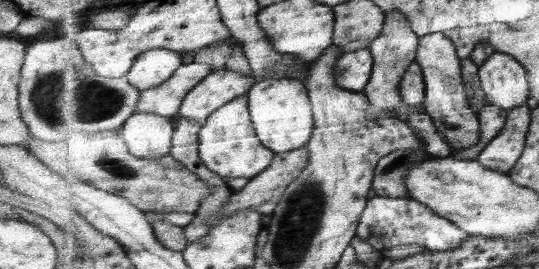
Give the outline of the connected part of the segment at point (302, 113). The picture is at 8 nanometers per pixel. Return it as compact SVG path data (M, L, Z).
M292 77L266 78L258 81L248 94L258 138L278 155L304 148L313 140L317 122L306 82Z

